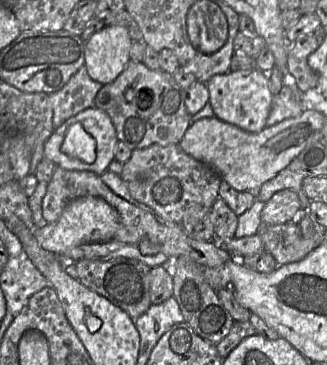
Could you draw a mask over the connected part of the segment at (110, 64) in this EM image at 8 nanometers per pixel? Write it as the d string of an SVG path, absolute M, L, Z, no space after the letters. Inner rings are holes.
M106 26L85 41L85 68L89 76L103 84L113 82L130 61L130 49L133 40L128 30L122 26Z

